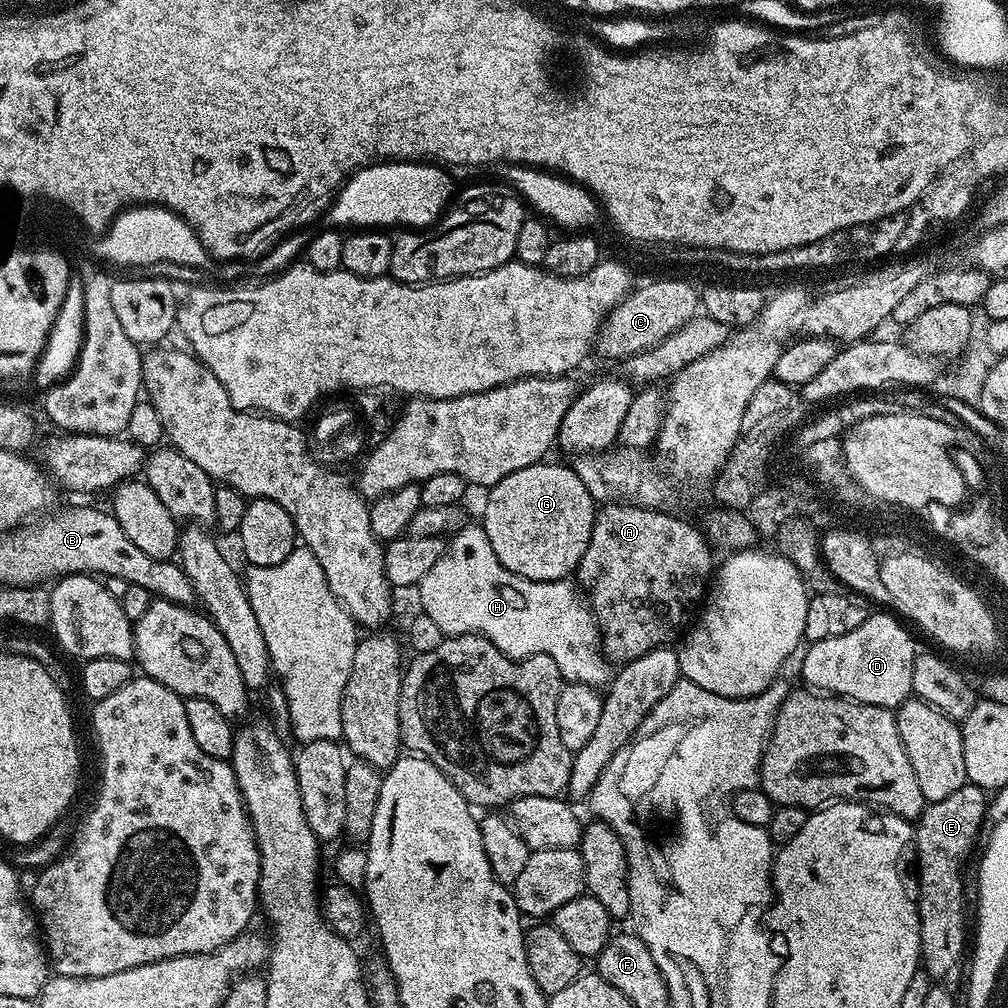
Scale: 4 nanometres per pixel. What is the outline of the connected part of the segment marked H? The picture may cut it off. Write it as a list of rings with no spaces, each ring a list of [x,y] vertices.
[[[465,523],[464,527],[451,537],[450,543],[444,549],[442,558],[438,558],[438,562],[431,568],[430,574],[426,574],[426,576],[428,580],[422,578],[418,585],[420,604],[424,607],[421,609],[423,615],[434,618],[436,625],[444,631],[445,637],[471,636],[473,634],[484,636],[494,646],[498,646],[498,650],[502,650],[502,654],[506,654],[511,660],[525,660],[527,656],[546,654],[550,658],[554,658],[554,662],[558,662],[558,670],[564,675],[565,681],[573,684],[589,684],[592,688],[600,690],[612,680],[614,668],[608,657],[605,656],[602,651],[602,641],[600,638],[600,630],[596,622],[596,616],[592,613],[585,593],[568,578],[562,580],[527,580],[518,574],[514,574],[510,570],[506,570],[506,566],[502,566],[502,562],[498,562],[498,554],[494,554],[494,546],[490,546],[490,538],[486,538],[486,530],[484,529],[483,523]]]

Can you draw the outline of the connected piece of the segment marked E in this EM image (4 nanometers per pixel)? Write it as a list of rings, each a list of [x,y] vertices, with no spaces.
[[[966,783],[962,790],[954,790],[954,794],[942,798],[942,802],[928,804],[924,811],[920,813],[914,824],[914,864],[918,869],[918,903],[920,905],[920,963],[923,971],[927,972],[929,977],[944,976],[960,960],[960,955],[965,955],[966,944],[964,948],[964,863],[968,860],[968,855],[972,852],[972,847],[976,844],[976,839],[980,836],[980,827],[984,824],[984,815],[988,812],[989,793],[976,784]]]

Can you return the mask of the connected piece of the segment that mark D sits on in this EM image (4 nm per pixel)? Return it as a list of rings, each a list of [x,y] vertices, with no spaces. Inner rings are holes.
[[[884,612],[877,616],[876,613],[870,614],[866,622],[862,622],[858,630],[850,630],[850,634],[809,643],[808,653],[800,664],[800,672],[808,683],[805,685],[824,694],[857,700],[860,704],[893,710],[899,708],[913,695],[912,667],[918,647],[912,641],[911,634],[903,628],[905,625],[895,615],[892,616]]]

